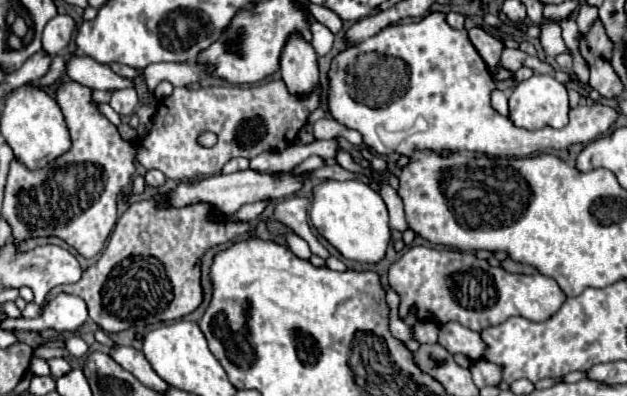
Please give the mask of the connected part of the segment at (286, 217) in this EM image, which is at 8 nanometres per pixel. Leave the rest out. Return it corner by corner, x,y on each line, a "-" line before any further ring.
291,196
291,198
285,198
285,200
279,200
275,202
275,208
273,208
273,214
279,222
283,222
285,226
289,226
291,230
295,230
301,238
305,238
311,246
311,252
315,256
321,256
323,260
329,258
329,252
319,244
319,240
311,234
311,228
309,228
309,222
307,222
307,204
309,200
307,198
301,198
301,196

